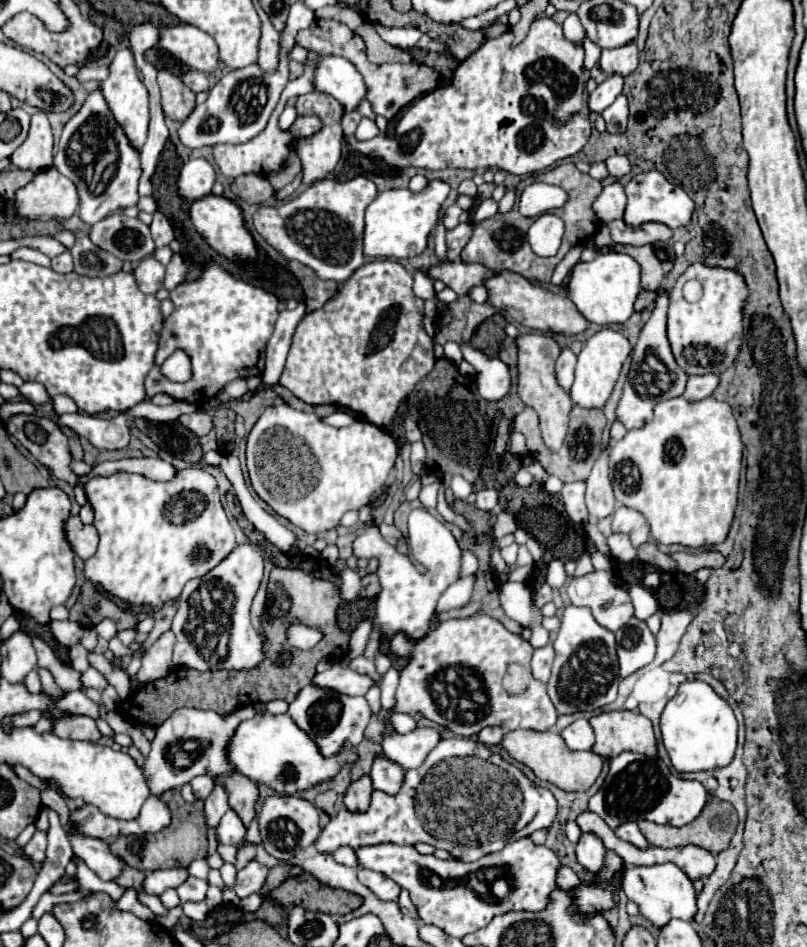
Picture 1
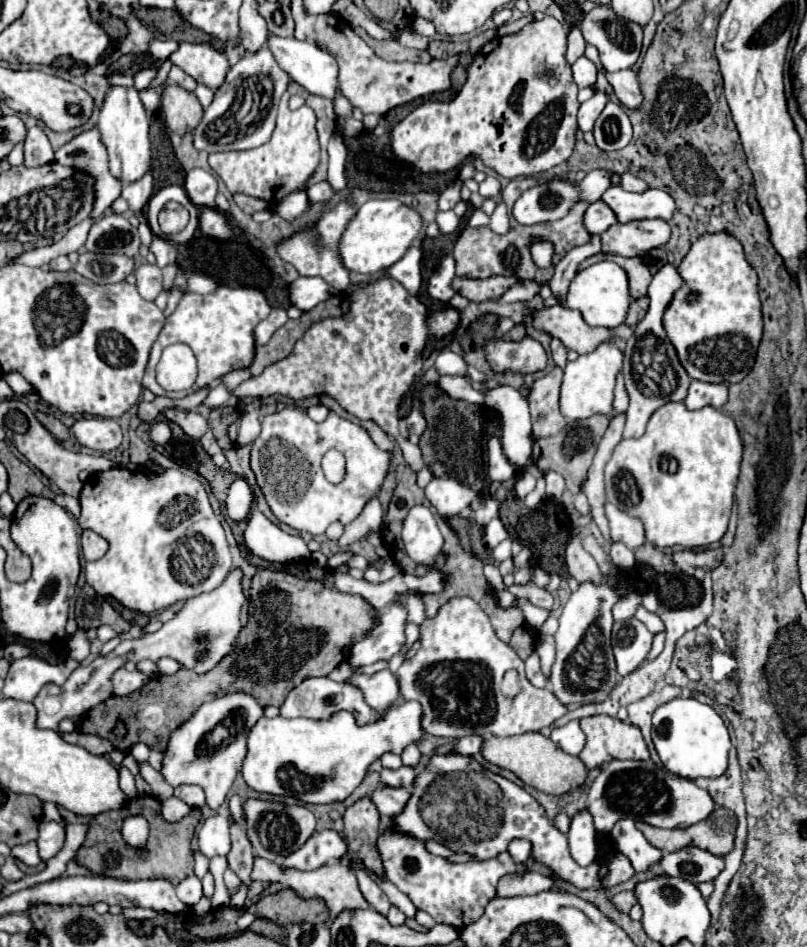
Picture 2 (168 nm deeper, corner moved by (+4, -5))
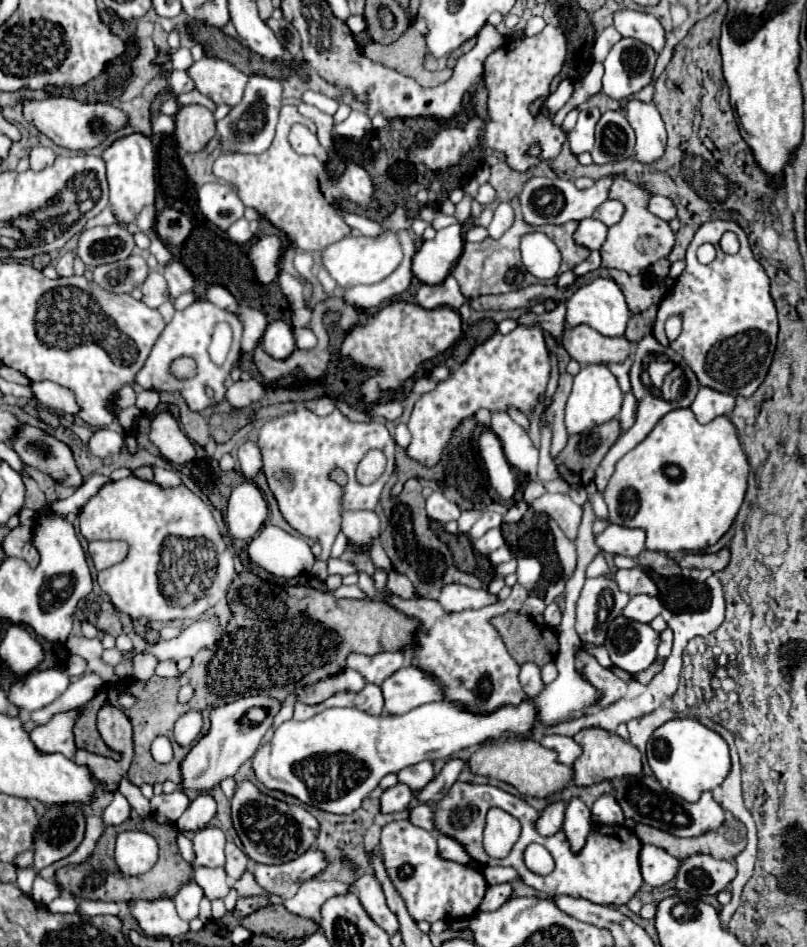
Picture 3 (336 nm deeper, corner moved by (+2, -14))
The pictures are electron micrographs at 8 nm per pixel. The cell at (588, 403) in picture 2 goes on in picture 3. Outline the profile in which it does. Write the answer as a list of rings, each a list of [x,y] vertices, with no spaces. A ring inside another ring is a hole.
[[[589,364],[583,366],[579,370],[579,374],[575,376],[573,382],[573,390],[569,394],[567,400],[567,408],[565,408],[565,426],[569,434],[579,434],[583,430],[595,428],[607,420],[617,418],[619,410],[621,410],[621,402],[623,402],[623,392],[617,384],[617,378],[611,374],[607,364]]]

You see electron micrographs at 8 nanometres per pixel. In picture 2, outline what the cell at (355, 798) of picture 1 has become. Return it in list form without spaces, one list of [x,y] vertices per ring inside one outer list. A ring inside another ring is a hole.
[[[361,799],[353,803],[345,815],[345,837],[355,859],[363,863],[369,871],[385,877],[381,855],[377,851],[377,837],[381,833],[381,815],[371,799]]]

